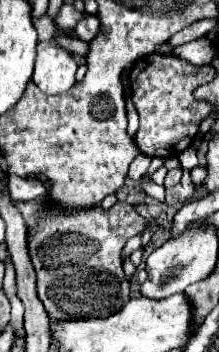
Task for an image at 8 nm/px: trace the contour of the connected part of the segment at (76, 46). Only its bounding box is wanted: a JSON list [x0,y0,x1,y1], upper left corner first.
[53,34,89,58]

